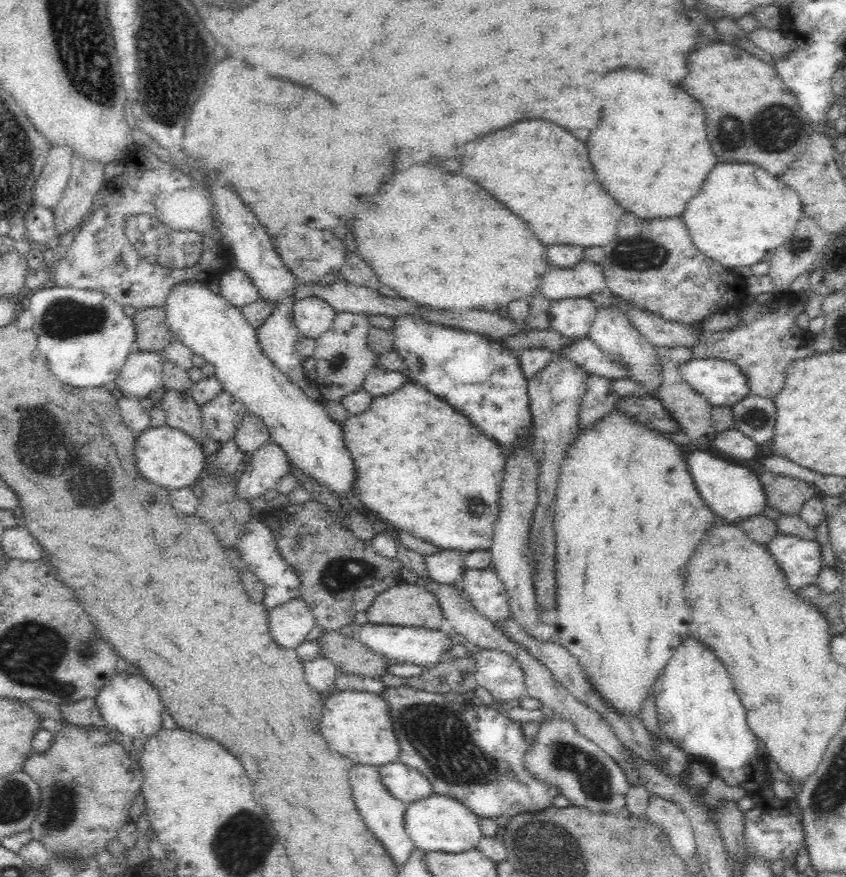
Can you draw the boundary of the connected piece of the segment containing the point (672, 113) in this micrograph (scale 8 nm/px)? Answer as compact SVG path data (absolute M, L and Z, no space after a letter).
M614 70L602 76L592 88L592 94L602 100L602 124L596 126L590 132L590 138L586 142L590 162L594 166L594 172L608 190L610 196L616 198L616 202L628 210L636 212L640 218L648 216L680 216L684 212L686 202L698 194L702 188L706 176L716 166L716 156L706 140L706 120L704 120L704 108L698 100L688 96L686 92L678 88L654 88L648 80L654 76L648 76L642 70Z

